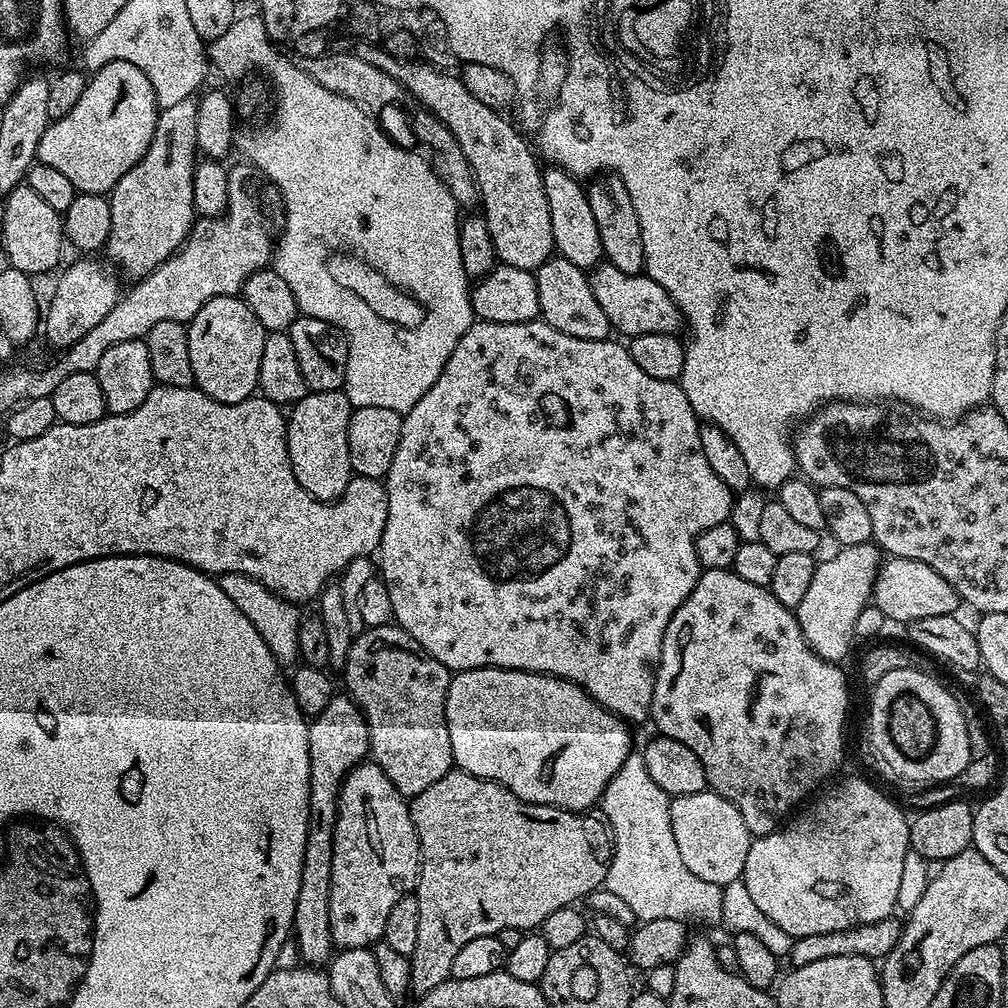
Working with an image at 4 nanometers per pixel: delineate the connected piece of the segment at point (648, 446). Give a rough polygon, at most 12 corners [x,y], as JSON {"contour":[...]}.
{"contour":[[473,322],[386,477],[395,623],[652,714],[734,494],[615,339]]}

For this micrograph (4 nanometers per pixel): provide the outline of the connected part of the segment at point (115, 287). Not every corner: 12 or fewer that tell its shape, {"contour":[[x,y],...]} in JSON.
{"contour":[[103,259],[59,273],[42,336],[57,350],[90,334],[122,295]]}

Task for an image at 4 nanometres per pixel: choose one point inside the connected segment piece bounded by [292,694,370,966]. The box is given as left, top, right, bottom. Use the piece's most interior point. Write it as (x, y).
(338, 737)

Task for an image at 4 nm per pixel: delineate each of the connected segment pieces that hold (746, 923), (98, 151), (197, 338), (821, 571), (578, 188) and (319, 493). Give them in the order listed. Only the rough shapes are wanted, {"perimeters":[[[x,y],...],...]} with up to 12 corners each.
{"perimeters":[[[629,752],[602,797],[606,887],[641,923],[692,918],[754,934],[777,958],[794,937],[743,879],[686,870],[669,796]],[[131,62],[87,77],[36,160],[103,196],[147,150],[154,86]],[[239,295],[187,329],[195,387],[223,404],[257,391],[266,333]],[[882,552],[821,559],[794,609],[806,642],[844,662]],[[559,166],[543,169],[550,230],[566,262],[604,260],[585,185]],[[314,392],[286,416],[294,478],[337,500],[354,475],[347,394]]]}

